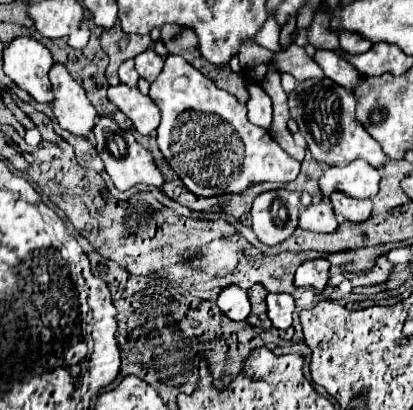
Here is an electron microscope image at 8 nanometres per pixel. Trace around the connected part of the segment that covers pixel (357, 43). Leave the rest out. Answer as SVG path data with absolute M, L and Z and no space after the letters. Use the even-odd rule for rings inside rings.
M347 31L339 33L339 43L341 43L343 51L347 51L349 55L355 55L355 53L367 53L367 51L373 47L371 41L363 39L363 37L355 35L355 33L347 33Z

